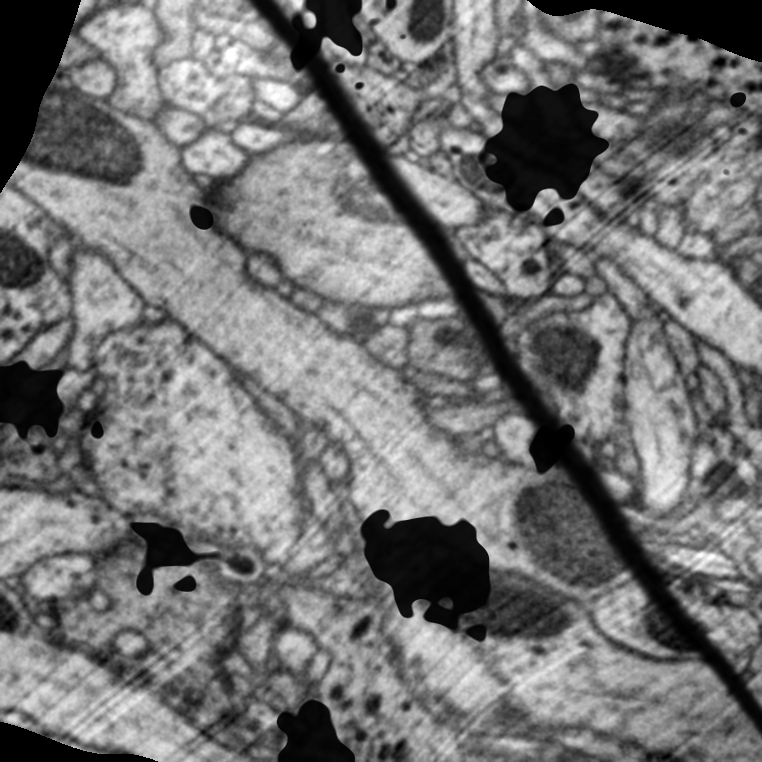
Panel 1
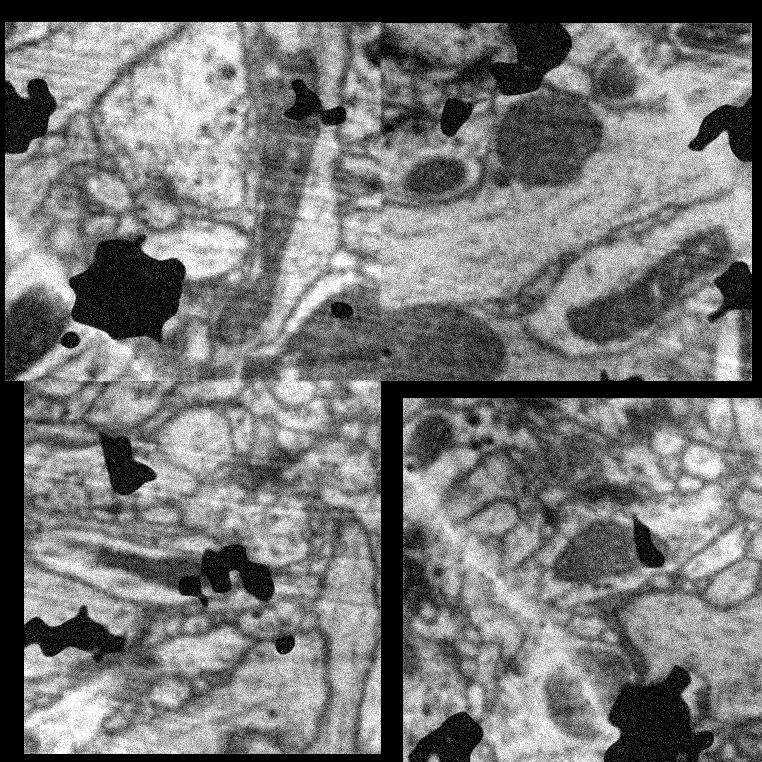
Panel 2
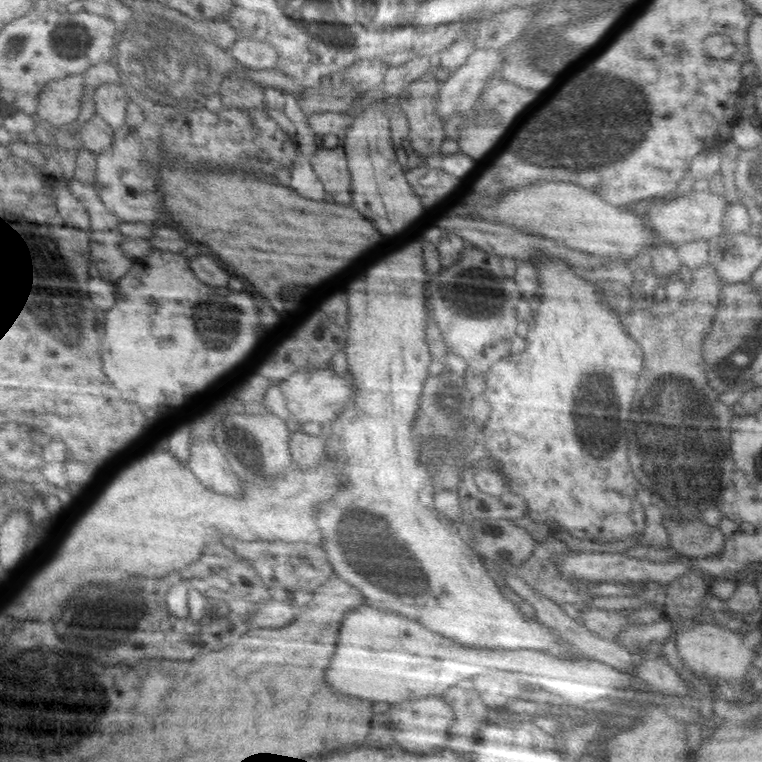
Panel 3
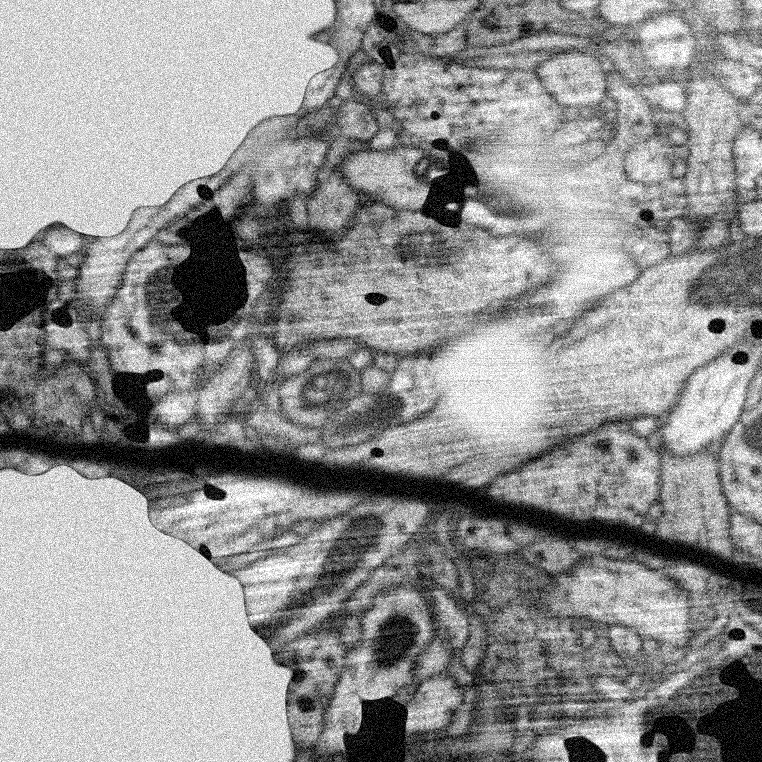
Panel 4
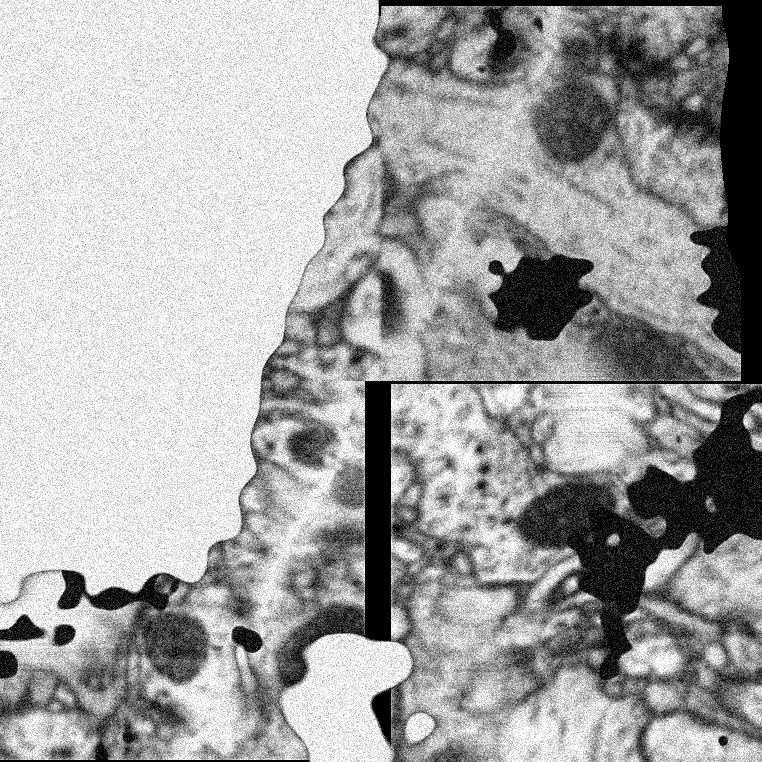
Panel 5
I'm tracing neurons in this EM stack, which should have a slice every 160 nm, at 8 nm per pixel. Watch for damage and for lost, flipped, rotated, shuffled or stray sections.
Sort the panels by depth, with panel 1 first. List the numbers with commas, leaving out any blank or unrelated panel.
1, 4, 2, 5, 3

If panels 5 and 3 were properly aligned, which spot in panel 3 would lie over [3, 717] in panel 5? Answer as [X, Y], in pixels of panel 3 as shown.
[398, 357]

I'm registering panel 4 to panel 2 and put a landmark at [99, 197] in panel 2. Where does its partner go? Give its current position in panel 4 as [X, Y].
[477, 526]

